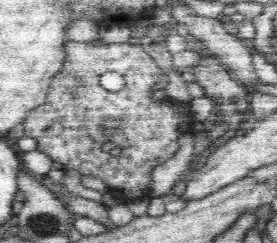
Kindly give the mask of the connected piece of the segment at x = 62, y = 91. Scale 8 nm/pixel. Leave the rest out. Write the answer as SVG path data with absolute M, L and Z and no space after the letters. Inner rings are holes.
M68 41L64 47L65 55L63 67L52 76L51 87L48 88L46 101L43 105L31 110L22 121L23 135L32 137L37 141L37 150L49 156L53 161L61 163L68 170L77 171L85 177L93 177L107 183L115 197L123 201L145 197L145 191L151 183L151 173L156 165L167 161L178 150L178 139L183 134L193 134L191 131L191 120L194 121L193 111L191 113L179 113L179 105L163 105L159 101L153 101L149 97L151 87L157 85L161 69L143 46L130 45L127 43L104 43L93 41L90 43L76 43ZM116 71L125 76L125 87L117 93L107 91L99 85L101 73ZM109 119L121 119L119 127L119 147L123 149L123 155L111 157L107 151L103 151L103 143L109 141L107 135L103 135L103 123Z

